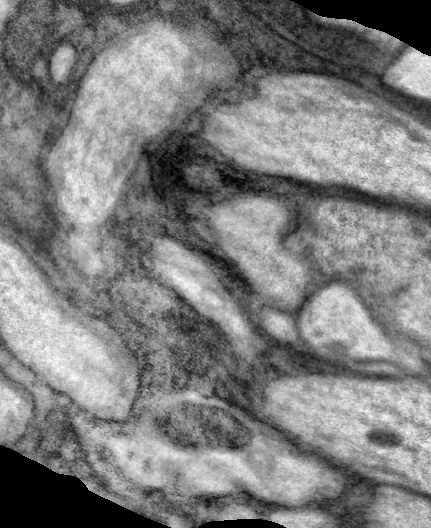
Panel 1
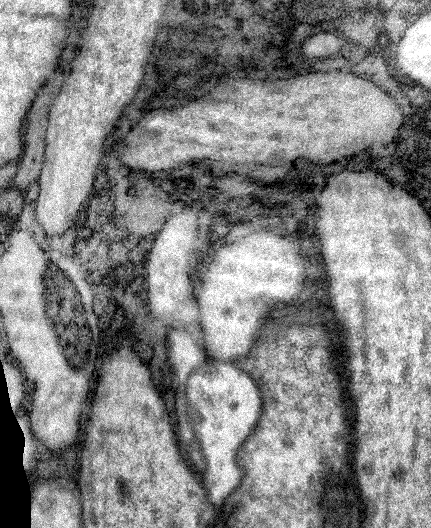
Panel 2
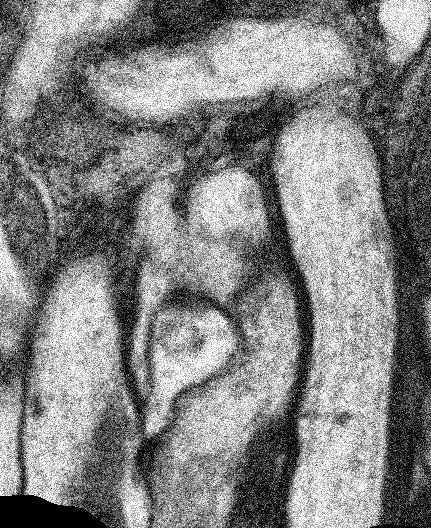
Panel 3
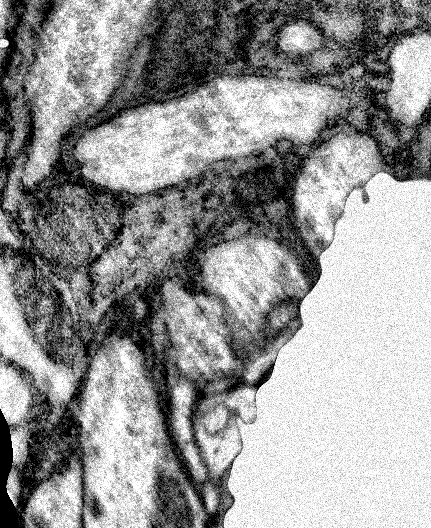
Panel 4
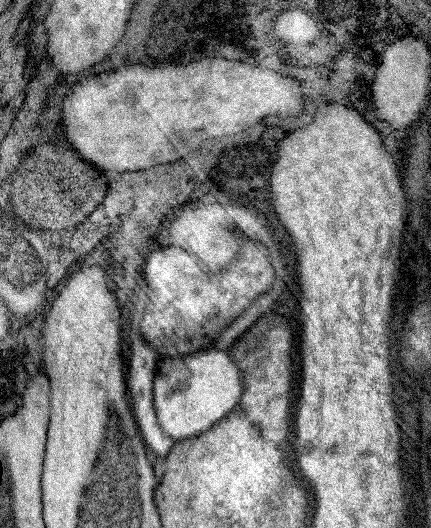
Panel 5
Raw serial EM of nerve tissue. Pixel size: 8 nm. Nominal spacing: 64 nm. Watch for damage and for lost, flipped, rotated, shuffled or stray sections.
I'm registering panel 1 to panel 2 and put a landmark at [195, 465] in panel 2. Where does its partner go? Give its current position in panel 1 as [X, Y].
[382, 370]

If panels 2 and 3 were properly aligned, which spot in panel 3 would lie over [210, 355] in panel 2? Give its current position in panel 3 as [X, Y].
[187, 287]

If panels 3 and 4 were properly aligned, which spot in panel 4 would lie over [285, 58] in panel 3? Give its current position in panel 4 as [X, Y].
[280, 112]

